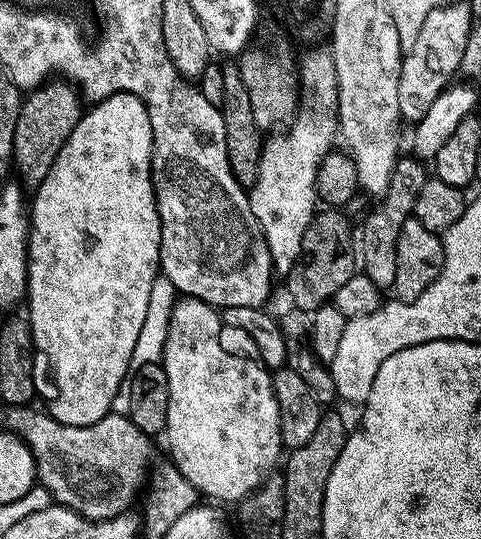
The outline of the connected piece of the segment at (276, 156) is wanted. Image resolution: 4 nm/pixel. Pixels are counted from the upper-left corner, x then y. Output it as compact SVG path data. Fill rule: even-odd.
M315 45L304 51L307 52L303 60L297 63L301 106L286 130L272 134L268 138L272 139L262 144L257 181L249 189L251 216L255 218L261 238L267 242L274 270L280 273L286 273L297 260L305 229L317 214L317 169L323 158L330 155L336 146L339 130L337 69L333 65L331 52L323 45Z

